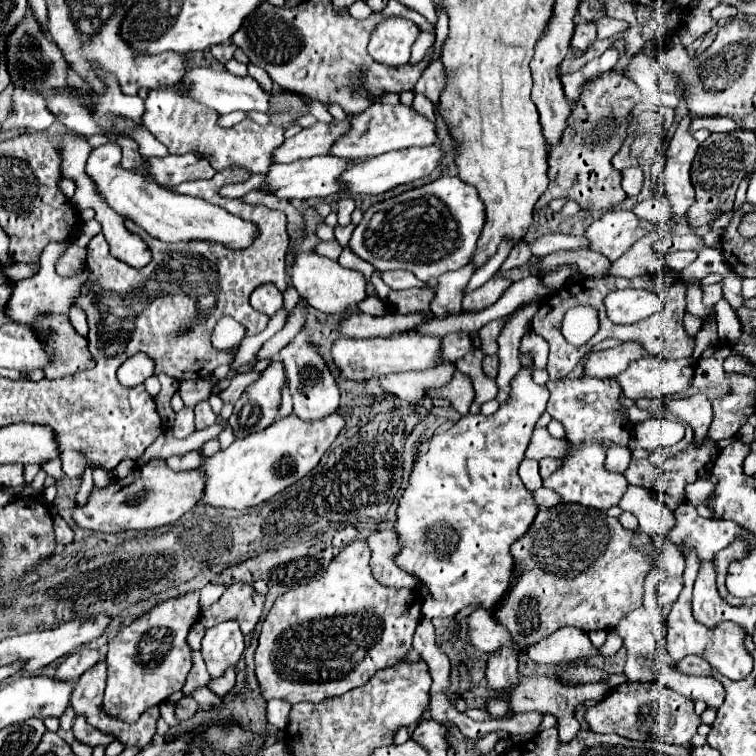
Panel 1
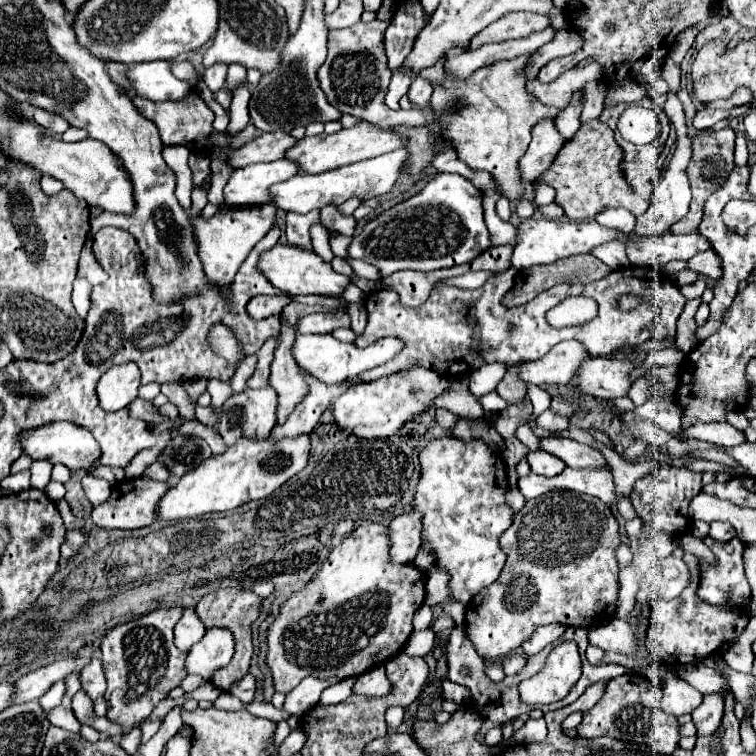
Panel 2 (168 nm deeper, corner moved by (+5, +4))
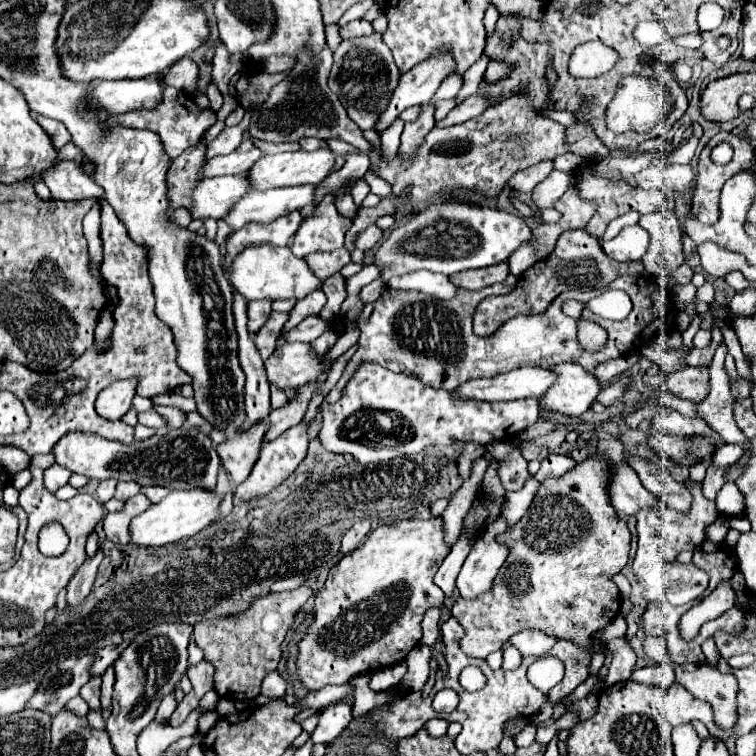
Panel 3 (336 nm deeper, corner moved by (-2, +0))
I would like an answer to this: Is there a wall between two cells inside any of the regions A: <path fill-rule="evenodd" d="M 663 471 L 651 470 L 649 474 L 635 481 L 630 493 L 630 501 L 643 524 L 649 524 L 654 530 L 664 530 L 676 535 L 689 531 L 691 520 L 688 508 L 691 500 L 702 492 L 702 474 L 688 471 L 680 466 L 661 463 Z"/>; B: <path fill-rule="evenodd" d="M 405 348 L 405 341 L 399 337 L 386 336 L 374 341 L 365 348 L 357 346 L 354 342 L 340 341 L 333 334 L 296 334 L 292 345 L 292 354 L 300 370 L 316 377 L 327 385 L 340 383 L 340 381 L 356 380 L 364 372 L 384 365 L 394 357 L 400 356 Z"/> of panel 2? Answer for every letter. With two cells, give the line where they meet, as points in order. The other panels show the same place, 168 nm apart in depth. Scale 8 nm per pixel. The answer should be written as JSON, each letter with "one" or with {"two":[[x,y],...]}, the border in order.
{"A":"one","B":"one"}

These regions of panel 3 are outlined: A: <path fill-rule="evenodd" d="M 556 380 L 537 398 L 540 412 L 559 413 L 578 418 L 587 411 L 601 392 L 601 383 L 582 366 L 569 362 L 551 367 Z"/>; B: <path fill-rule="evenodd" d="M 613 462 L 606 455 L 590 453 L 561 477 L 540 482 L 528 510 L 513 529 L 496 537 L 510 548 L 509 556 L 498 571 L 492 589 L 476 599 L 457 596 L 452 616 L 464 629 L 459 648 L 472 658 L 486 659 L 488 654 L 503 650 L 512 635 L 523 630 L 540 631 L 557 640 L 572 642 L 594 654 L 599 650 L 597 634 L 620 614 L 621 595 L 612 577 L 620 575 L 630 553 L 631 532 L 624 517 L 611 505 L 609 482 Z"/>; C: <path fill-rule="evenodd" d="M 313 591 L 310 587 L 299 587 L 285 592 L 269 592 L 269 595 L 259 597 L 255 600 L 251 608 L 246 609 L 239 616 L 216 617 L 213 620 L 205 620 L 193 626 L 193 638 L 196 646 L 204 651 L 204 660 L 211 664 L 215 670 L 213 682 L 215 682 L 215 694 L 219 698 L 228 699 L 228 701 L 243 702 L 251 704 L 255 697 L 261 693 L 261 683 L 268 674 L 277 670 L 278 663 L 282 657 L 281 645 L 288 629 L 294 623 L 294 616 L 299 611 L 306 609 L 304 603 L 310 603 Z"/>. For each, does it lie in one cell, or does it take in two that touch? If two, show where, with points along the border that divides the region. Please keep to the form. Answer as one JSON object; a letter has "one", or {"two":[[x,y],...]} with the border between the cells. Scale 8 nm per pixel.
{"A":"one","B":"one","C":"one"}

